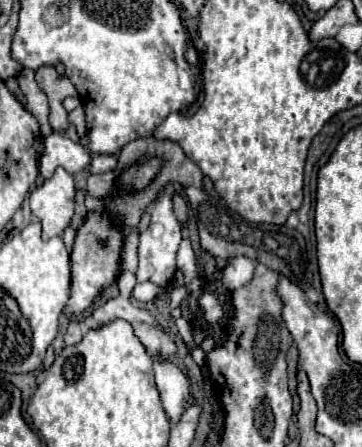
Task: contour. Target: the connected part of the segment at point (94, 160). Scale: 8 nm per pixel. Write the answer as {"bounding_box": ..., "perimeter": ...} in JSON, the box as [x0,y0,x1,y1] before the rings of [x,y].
{"bounding_box":[89,154,117,174],"perimeter":[[[91,154],[91,162],[89,162],[91,174],[115,170],[115,166],[117,166],[117,158],[115,158],[115,156],[101,156],[101,154],[95,156],[95,154]]]}

